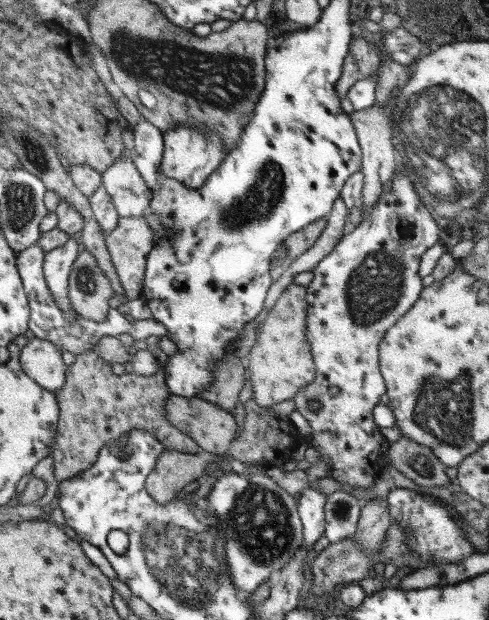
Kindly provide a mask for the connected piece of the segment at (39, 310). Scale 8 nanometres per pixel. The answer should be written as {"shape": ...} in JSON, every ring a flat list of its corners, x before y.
{"shape":[[32,245,26,250,18,252,16,263,18,264,20,277,23,278,24,288,28,295,28,302,30,302,32,314,30,315,29,330,33,332,35,337,42,340,50,340,56,347,60,348,60,351,67,350,74,355,80,354,84,351,97,350,99,340,104,336,118,336,119,334,131,335,134,341,140,340,153,340,166,336,169,336,169,331,162,322,152,318,150,320,132,321,128,320,124,313,121,313,118,308,111,309,111,314,104,322,96,322,83,318,78,313,76,322,70,322,66,320,64,312,58,308,54,296,52,296,52,290,48,286,46,276,44,275,44,264,47,252,39,245]]}

